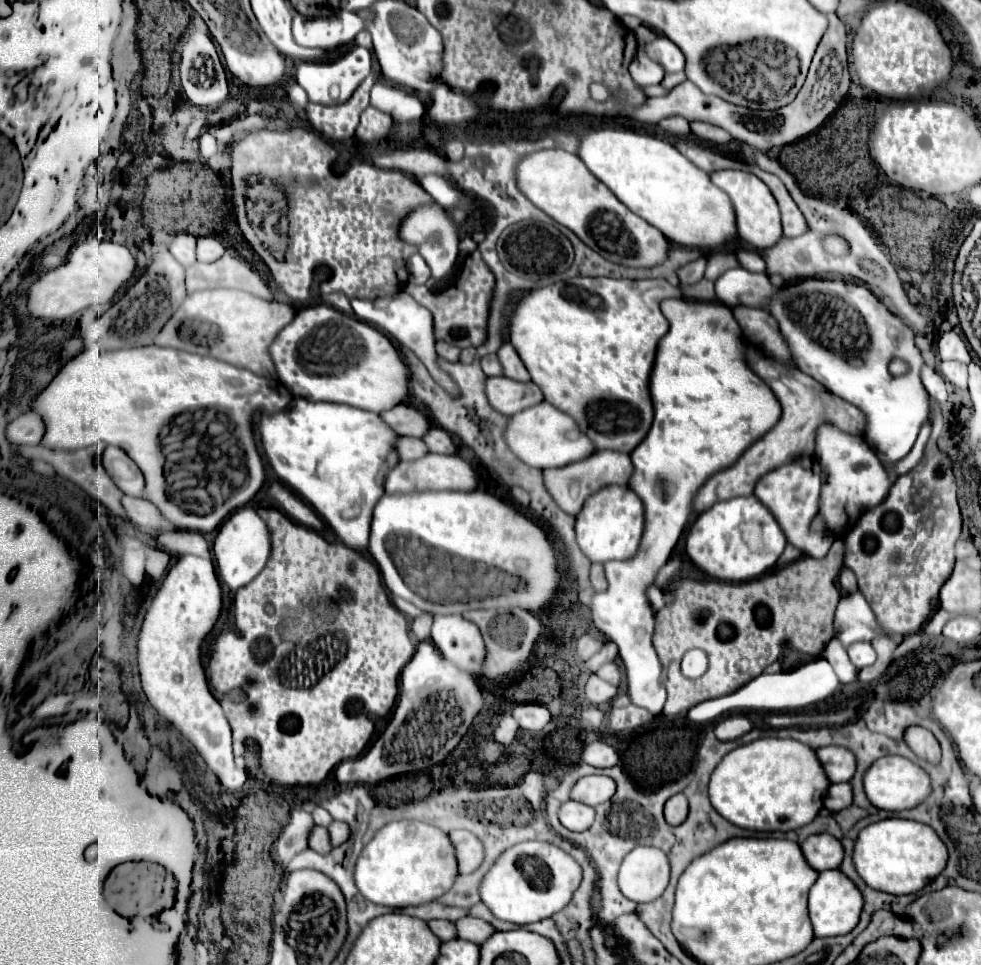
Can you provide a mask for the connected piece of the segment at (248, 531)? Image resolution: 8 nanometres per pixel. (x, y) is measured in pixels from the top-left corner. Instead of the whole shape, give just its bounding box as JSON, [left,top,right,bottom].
[213,506,269,592]

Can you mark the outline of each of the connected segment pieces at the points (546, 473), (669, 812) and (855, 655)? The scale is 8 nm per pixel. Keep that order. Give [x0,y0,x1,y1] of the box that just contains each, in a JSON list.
[[543,450,633,516],[665,794,687,826],[847,642,877,670]]

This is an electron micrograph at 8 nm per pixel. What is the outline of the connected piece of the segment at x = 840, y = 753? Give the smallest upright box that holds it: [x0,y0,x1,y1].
[815,746,855,782]

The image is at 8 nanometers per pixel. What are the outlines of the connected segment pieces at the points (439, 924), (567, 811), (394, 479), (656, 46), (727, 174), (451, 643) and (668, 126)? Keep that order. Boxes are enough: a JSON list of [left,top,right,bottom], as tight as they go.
[[427,920,457,942],[559,802,595,832],[385,454,477,492],[645,36,685,74],[709,170,781,250],[431,614,485,676],[659,116,689,136]]

